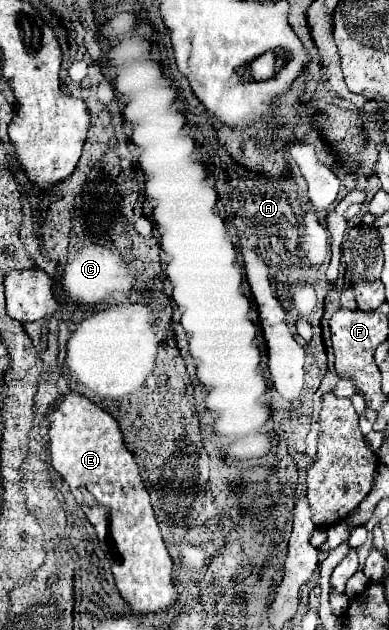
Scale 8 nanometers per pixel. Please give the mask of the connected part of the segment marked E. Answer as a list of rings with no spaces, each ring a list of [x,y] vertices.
[[[67,394],[49,412],[51,464],[69,484],[77,504],[95,526],[101,548],[111,560],[111,570],[121,596],[137,612],[163,610],[173,596],[173,562],[163,544],[149,492],[139,476],[133,454],[123,444],[123,434],[113,416],[85,396]]]

